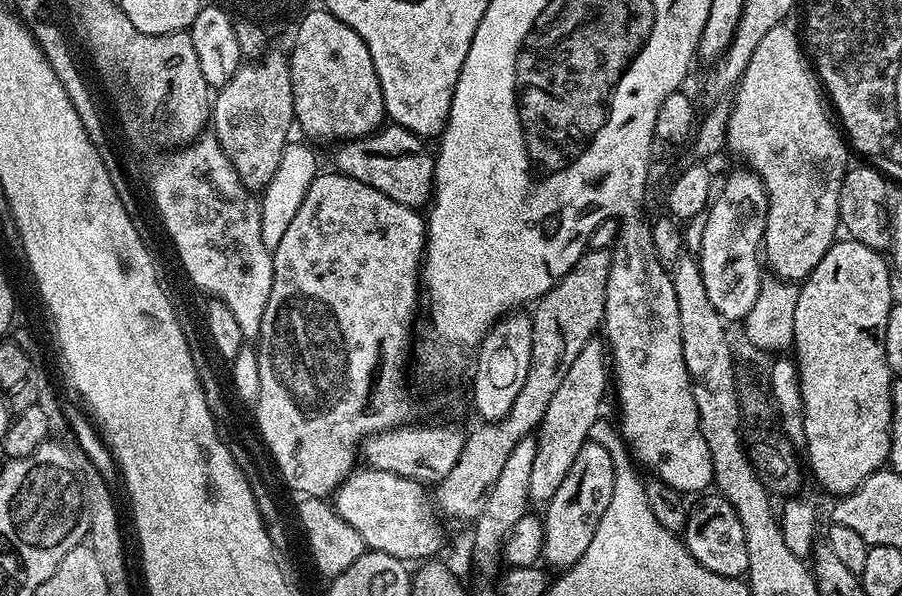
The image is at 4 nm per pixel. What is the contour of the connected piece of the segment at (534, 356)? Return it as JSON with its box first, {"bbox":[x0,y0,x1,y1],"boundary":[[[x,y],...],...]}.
{"bbox":[435,248,612,522],"boundary":[[[588,248],[578,262],[574,262],[571,270],[546,295],[535,301],[530,312],[534,342],[530,346],[530,368],[522,390],[501,420],[480,422],[473,432],[467,433],[454,468],[435,485],[435,507],[440,507],[450,519],[475,522],[478,514],[482,514],[482,506],[486,506],[486,498],[494,482],[498,482],[502,465],[506,458],[510,458],[510,450],[514,450],[522,438],[532,436],[539,429],[546,406],[550,406],[550,398],[554,398],[574,358],[578,358],[582,346],[586,346],[586,342],[593,339],[601,327],[611,265],[612,254],[609,249]]]}

